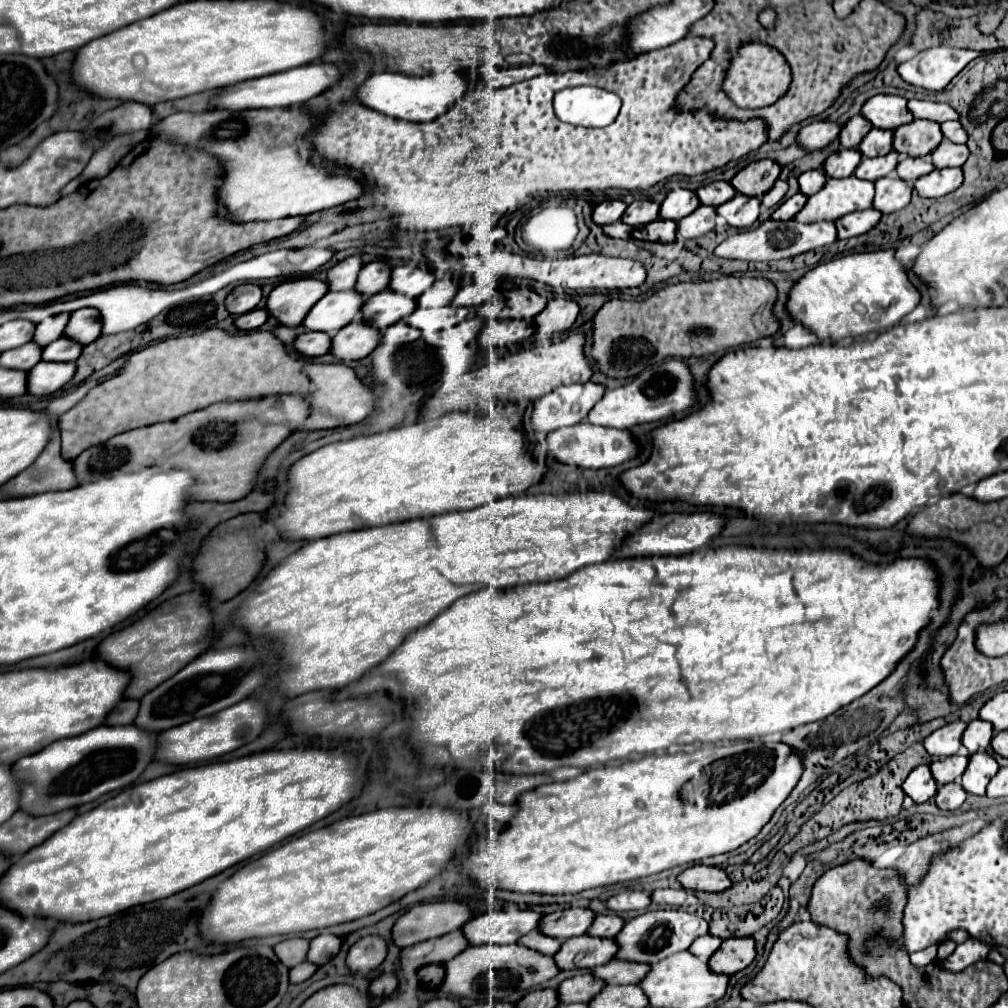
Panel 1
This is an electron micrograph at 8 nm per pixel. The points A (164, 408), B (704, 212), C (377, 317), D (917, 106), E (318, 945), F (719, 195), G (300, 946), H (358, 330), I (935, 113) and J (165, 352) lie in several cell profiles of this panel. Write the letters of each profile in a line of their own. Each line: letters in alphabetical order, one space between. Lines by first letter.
A J
B
C
D I
E
F
G
H

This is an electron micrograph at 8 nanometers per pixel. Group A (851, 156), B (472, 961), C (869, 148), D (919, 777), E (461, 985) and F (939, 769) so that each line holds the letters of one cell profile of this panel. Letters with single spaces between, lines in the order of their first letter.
A
B E
C
D
F

